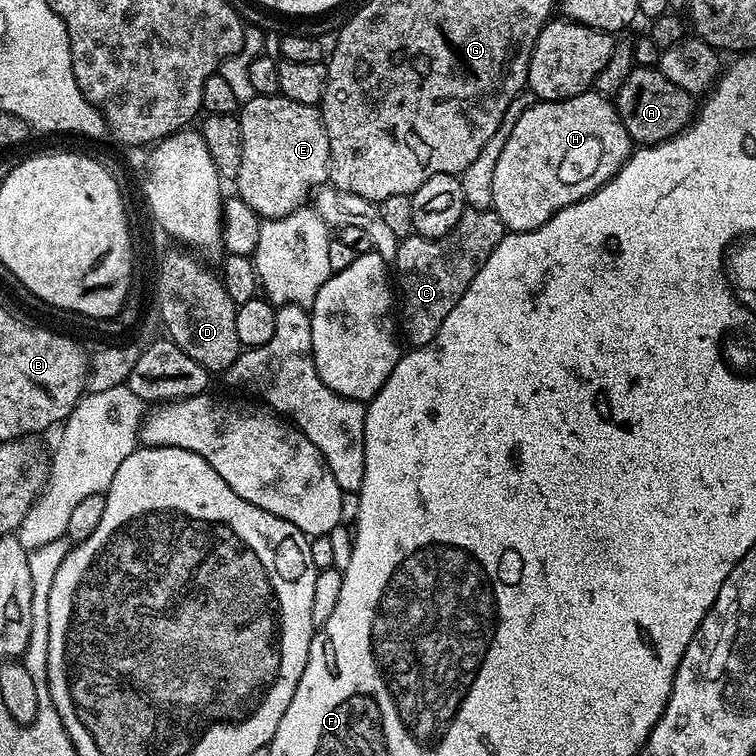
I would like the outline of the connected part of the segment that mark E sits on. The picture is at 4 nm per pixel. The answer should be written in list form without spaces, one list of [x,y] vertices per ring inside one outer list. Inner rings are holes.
[[[279,94],[261,96],[243,101],[238,112],[242,126],[242,166],[238,166],[238,174],[234,181],[234,192],[264,220],[277,220],[309,203],[316,189],[328,180],[328,163],[330,162],[330,146],[324,119],[320,117],[320,109],[315,104],[294,102]]]

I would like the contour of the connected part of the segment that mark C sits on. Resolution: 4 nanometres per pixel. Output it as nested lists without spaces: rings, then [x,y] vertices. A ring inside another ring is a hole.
[[[465,207],[454,230],[442,238],[431,240],[413,234],[397,243],[394,284],[398,289],[398,328],[412,348],[424,348],[435,338],[442,322],[446,322],[446,314],[458,306],[458,298],[474,282],[474,274],[482,270],[504,235],[502,218],[491,208]]]

